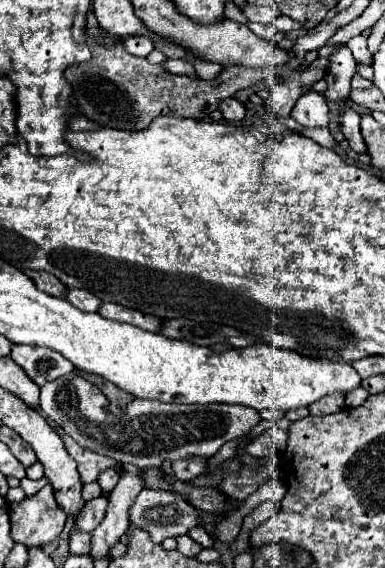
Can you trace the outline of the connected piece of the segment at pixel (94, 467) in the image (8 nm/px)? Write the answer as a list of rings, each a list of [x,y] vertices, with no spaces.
[[[60,430],[60,438],[64,440],[68,454],[76,460],[76,464],[78,464],[78,472],[80,472],[80,478],[82,478],[84,484],[86,484],[86,482],[94,482],[102,470],[114,466],[112,458],[98,456],[98,454],[90,452],[88,448],[82,448],[82,446],[76,444],[74,440],[70,440],[68,434],[64,434],[64,430]]]

